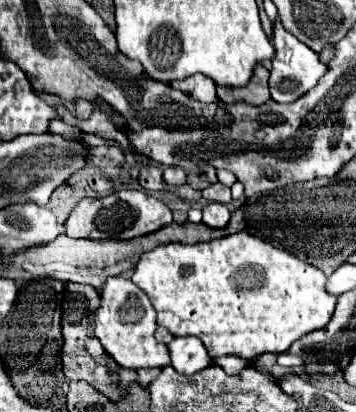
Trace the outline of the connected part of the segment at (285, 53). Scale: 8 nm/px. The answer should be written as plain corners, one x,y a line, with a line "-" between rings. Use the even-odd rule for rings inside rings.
276,18
274,24
274,48
276,48
276,58
272,60
270,80
268,80
270,98
274,102
294,102
296,98
312,90
318,84
318,80
326,74
326,66
318,60
318,54
312,52
302,42
298,42
298,38
292,36
288,30
284,30
280,18

